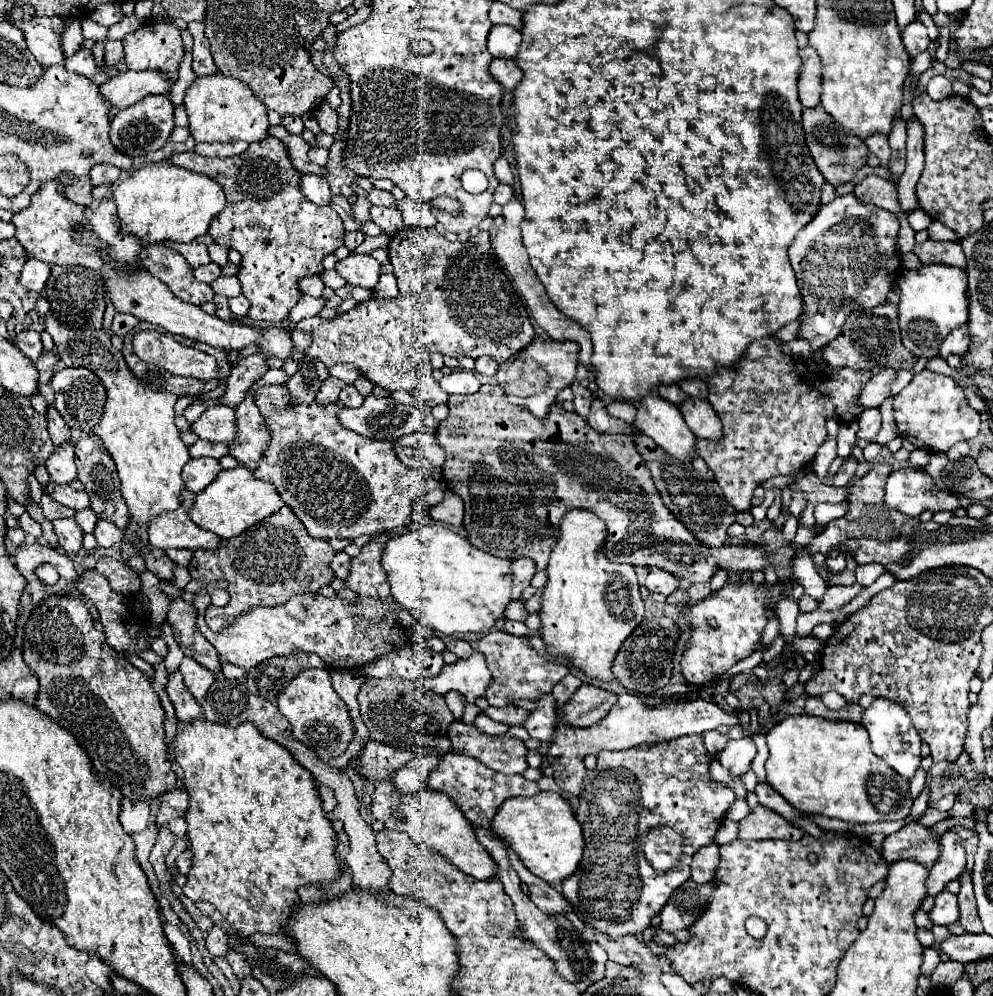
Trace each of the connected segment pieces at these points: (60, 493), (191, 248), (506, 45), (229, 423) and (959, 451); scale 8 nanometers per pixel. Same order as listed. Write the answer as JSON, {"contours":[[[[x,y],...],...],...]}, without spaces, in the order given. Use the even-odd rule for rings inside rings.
{"contours":[[[[72,481],[72,483],[66,483],[66,485],[56,485],[56,483],[48,483],[44,487],[46,495],[50,495],[56,503],[64,505],[64,507],[70,507],[74,511],[80,511],[80,509],[86,509],[90,505],[90,499],[88,499],[88,493],[84,491],[84,485],[80,481]]],[[[192,241],[192,243],[164,243],[166,247],[174,247],[174,251],[178,251],[192,267],[200,267],[200,265],[206,265],[210,263],[210,255],[208,255],[208,247],[198,243],[198,241]]],[[[494,25],[488,35],[488,51],[492,57],[516,57],[516,51],[520,49],[522,35],[516,27],[510,25]]],[[[210,405],[200,419],[190,423],[190,429],[198,435],[198,439],[206,441],[224,441],[232,439],[236,435],[236,425],[234,425],[234,409],[226,405]]],[[[960,441],[960,443],[956,443],[956,445],[952,445],[948,451],[946,451],[946,457],[950,459],[950,461],[956,461],[956,459],[960,459],[960,457],[966,457],[968,455],[968,443],[966,441]]]]}

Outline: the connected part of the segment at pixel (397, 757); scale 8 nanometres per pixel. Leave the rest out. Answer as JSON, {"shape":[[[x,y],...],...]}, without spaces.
{"shape":[[[370,741],[362,749],[362,761],[354,759],[354,767],[362,773],[364,779],[382,781],[392,777],[392,769],[404,767],[412,755],[398,747],[390,747],[386,743]]]}

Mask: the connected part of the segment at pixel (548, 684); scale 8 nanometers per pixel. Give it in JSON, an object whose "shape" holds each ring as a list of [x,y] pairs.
{"shape":[[[490,631],[486,633],[480,643],[478,651],[484,653],[488,661],[488,669],[492,671],[492,687],[486,691],[486,699],[494,707],[504,707],[510,705],[512,699],[538,699],[544,693],[550,693],[552,687],[570,673],[568,667],[556,661],[544,661],[542,657],[536,655],[536,651],[530,647],[526,637],[516,637],[506,631]]]}

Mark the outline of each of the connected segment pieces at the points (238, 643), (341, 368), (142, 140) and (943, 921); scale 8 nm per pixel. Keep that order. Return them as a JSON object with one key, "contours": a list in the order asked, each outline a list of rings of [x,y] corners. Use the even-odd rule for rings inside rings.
{"contours":[[[[380,533],[376,541],[362,547],[360,555],[352,559],[350,575],[344,582],[346,587],[358,591],[360,595],[354,605],[346,607],[338,597],[326,599],[318,593],[294,595],[286,603],[276,607],[252,607],[232,625],[224,627],[222,631],[212,631],[204,621],[204,611],[210,605],[210,595],[206,591],[196,591],[192,599],[192,605],[198,611],[196,627],[216,647],[222,661],[228,661],[242,669],[250,669],[264,659],[276,655],[290,655],[300,649],[320,655],[320,659],[330,669],[364,667],[366,663],[390,653],[404,643],[398,619],[388,605],[388,601],[392,601],[392,595],[388,595],[388,581],[384,569],[380,567],[380,555],[386,541],[388,535]]],[[[334,365],[334,367],[330,369],[330,375],[332,375],[332,377],[340,377],[340,379],[346,381],[346,383],[354,383],[360,373],[358,373],[356,367],[352,367],[352,365]]],[[[148,95],[140,103],[118,111],[110,121],[110,141],[120,151],[130,157],[146,157],[164,147],[174,129],[174,105],[168,95]]],[[[944,891],[944,895],[938,895],[936,897],[936,905],[930,913],[930,919],[936,923],[936,925],[952,925],[956,923],[960,917],[960,909],[958,909],[958,897]]]]}

